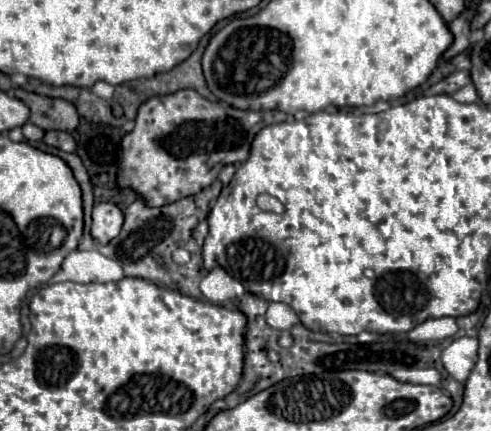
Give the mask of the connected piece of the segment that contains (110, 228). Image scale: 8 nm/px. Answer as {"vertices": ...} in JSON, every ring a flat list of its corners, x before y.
{"vertices":[[99,203,93,207,93,225,91,235,101,245,107,245,113,237,119,235,123,225,123,211,113,203]]}

